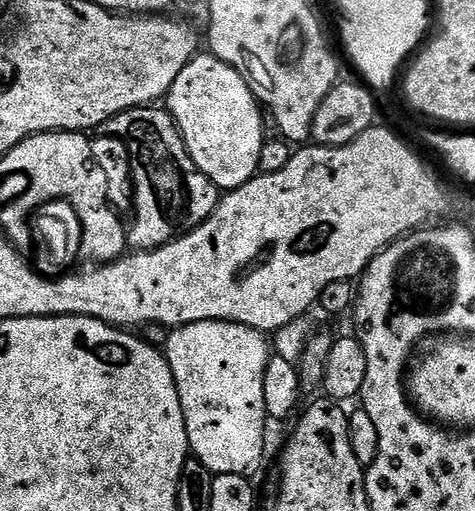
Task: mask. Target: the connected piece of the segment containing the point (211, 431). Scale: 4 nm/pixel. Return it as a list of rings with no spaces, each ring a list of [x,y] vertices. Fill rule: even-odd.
[[[194,321],[169,330],[167,335],[168,344],[163,344],[162,350],[168,358],[170,373],[174,373],[174,385],[178,385],[189,452],[213,475],[256,477],[264,463],[264,423],[269,422],[262,397],[262,377],[270,358],[265,332],[226,321]]]

